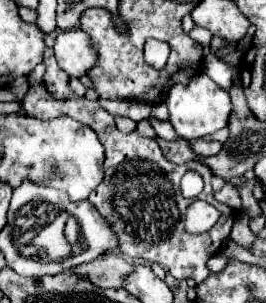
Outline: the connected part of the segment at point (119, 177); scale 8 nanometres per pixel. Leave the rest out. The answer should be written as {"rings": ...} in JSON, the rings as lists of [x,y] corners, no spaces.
{"rings":[[[45,48],[43,64],[47,68],[43,82],[37,86],[37,90],[31,90],[25,96],[23,108],[29,116],[39,118],[39,120],[53,120],[61,114],[71,116],[97,132],[101,144],[105,146],[105,156],[107,156],[105,178],[89,196],[89,200],[107,220],[111,230],[115,230],[119,250],[133,260],[157,262],[165,266],[167,272],[171,272],[175,280],[193,278],[197,284],[203,282],[209,276],[209,270],[207,270],[209,258],[213,258],[221,250],[225,238],[231,232],[235,210],[223,208],[223,220],[219,220],[217,226],[213,226],[207,234],[197,234],[197,236],[189,234],[185,230],[185,210],[193,200],[187,200],[181,196],[179,182],[187,170],[195,170],[205,180],[205,188],[197,198],[217,206],[217,200],[213,198],[213,190],[209,184],[209,168],[201,162],[187,162],[181,166],[171,164],[163,156],[155,140],[143,138],[137,132],[131,132],[131,134],[119,132],[115,126],[115,118],[107,110],[103,110],[93,100],[77,96],[69,88],[69,76],[63,74],[63,70],[59,70],[51,48]]]}

